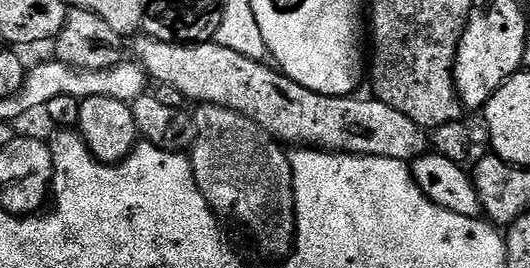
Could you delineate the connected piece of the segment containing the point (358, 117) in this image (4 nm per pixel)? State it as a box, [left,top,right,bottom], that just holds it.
[131,35,430,162]

